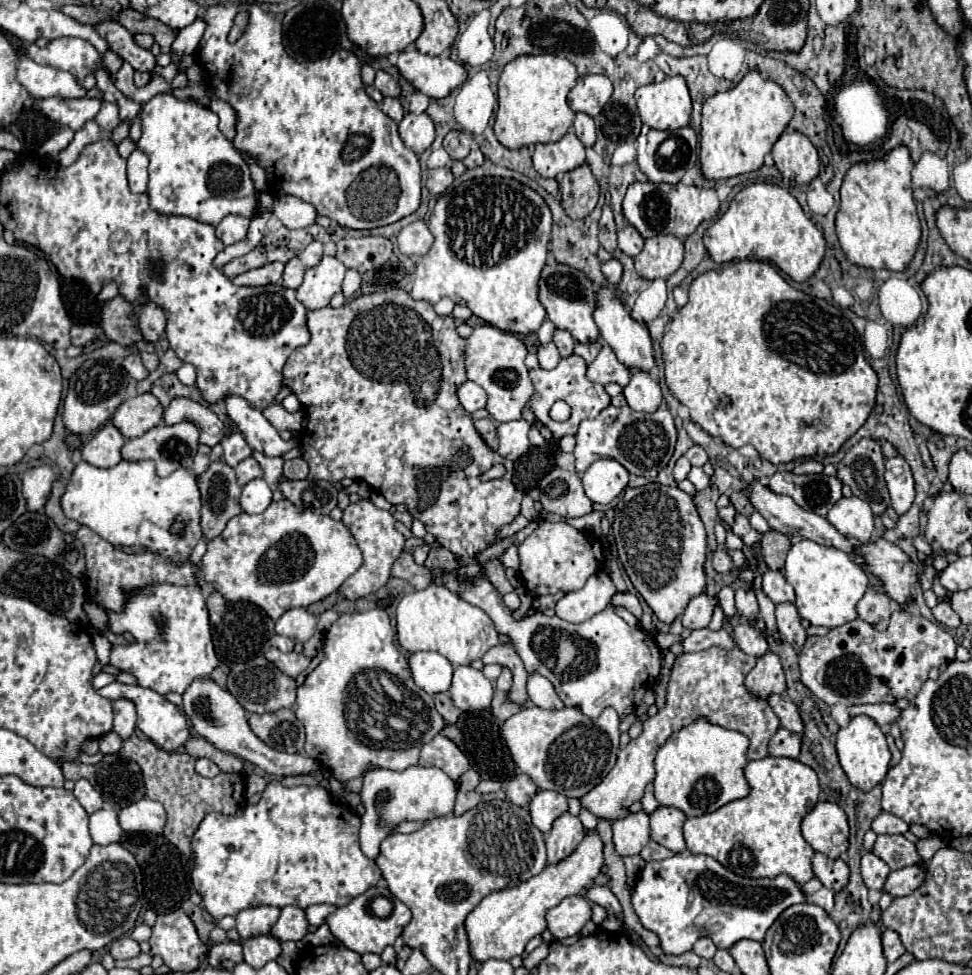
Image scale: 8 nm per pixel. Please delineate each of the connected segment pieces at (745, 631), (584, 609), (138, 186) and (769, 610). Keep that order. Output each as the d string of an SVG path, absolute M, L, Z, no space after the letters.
M749 622L737 624L735 630L733 630L733 636L735 636L737 646L743 652L751 654L751 656L757 656L759 658L759 656L763 656L769 650L769 644L765 640L765 634L759 628L755 628L753 624L749 624Z
M605 570L587 580L581 590L567 592L555 606L555 614L567 622L585 622L609 606L615 584Z
M133 150L127 160L127 180L131 192L145 192L147 190L147 156L141 150Z
M755 592L757 594L757 600L759 600L759 614L761 618L767 622L767 628L773 632L775 638L779 638L779 632L777 632L777 626L775 626L775 604L765 596L765 592Z

